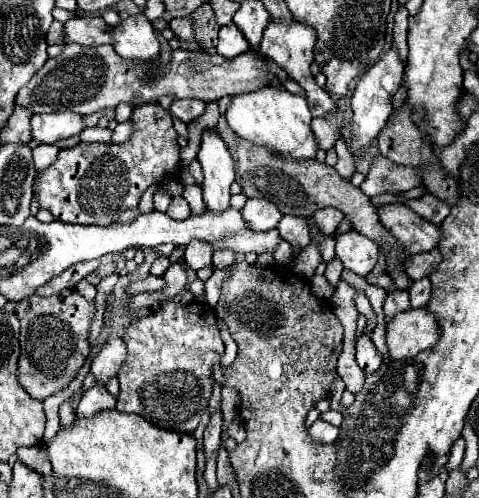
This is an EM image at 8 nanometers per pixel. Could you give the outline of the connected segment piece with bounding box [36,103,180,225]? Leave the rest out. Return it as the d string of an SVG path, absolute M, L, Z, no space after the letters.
M148 103L142 107L134 107L132 111L134 135L120 145L106 143L78 143L72 149L62 149L54 165L38 173L36 189L38 203L42 209L48 209L56 221L62 223L80 223L80 225L110 225L114 223L126 209L138 207L142 193L154 185L170 179L172 175L180 175L180 147L176 143L176 131L172 127L170 115L158 105Z

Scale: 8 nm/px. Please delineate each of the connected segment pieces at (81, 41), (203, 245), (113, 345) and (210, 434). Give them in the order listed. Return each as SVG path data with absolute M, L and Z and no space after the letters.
M72 17L64 23L64 41L88 47L112 45L112 29L102 17Z
M190 241L186 245L186 253L184 253L184 261L190 269L198 271L202 267L208 267L212 265L212 243L206 243L206 241Z
M118 337L110 339L100 349L100 353L92 359L90 373L94 375L96 383L98 385L106 385L108 379L116 377L120 367L122 367L122 363L124 363L124 359L126 359L126 345L124 345L124 341L118 339Z
M222 411L210 415L210 423L204 431L204 451L206 455L216 455L220 449L220 433L222 433Z

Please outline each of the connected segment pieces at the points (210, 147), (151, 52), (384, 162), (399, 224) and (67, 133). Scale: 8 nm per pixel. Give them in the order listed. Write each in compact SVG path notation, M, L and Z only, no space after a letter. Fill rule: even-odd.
M204 129L198 161L204 171L202 193L206 209L224 211L230 207L230 185L234 181L234 161L216 129Z
M130 15L114 29L114 49L120 57L146 65L160 57L160 41L144 15Z
M376 157L372 159L370 171L364 179L364 183L360 185L360 189L368 195L382 195L382 193L402 193L408 189L414 189L422 185L420 173L412 167L402 167L396 165L392 161L388 161L386 157Z
M386 203L378 207L380 223L400 241L400 245L410 253L424 253L438 247L440 229L414 213L408 205Z
M40 113L32 117L32 137L40 143L56 143L60 139L78 135L84 129L84 119L78 113Z

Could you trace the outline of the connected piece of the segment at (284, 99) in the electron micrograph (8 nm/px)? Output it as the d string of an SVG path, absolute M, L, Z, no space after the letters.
M266 85L260 91L234 97L226 111L226 119L238 137L242 137L254 145L266 147L270 153L284 155L294 161L316 159L318 141L310 129L312 115L306 105L306 99L300 95L292 95L284 89Z

